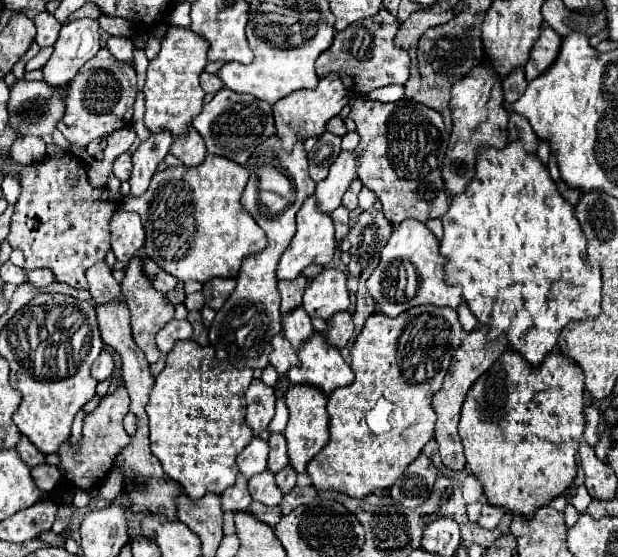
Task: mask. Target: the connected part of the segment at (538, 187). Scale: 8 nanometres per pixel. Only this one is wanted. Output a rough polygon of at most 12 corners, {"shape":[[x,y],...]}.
{"shape":[[479,151],[443,215],[447,283],[531,365],[599,315],[547,167]]}

